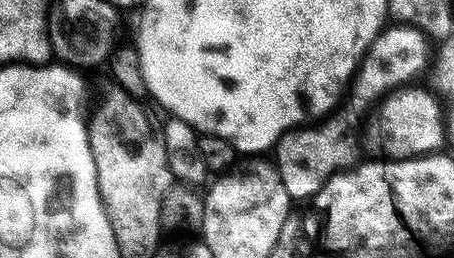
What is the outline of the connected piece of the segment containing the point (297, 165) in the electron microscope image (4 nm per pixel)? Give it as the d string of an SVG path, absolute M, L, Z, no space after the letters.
M389 24L371 43L369 52L358 67L352 83L341 103L332 114L316 124L306 124L296 130L288 130L275 147L277 166L275 173L283 180L290 199L312 199L325 187L326 182L342 170L352 170L362 161L361 121L386 96L408 87L425 69L430 69L430 39L415 26Z

